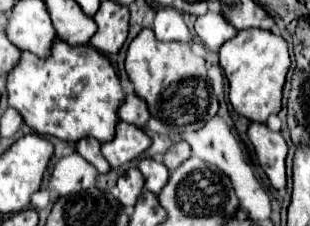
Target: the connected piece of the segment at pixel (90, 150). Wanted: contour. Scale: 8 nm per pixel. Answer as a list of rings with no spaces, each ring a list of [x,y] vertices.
[[[83,138],[83,140],[79,140],[77,142],[77,152],[87,162],[91,162],[99,170],[99,174],[107,174],[111,170],[111,166],[107,164],[107,160],[101,154],[101,142],[99,140],[95,140],[95,138]]]

